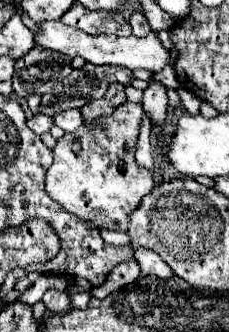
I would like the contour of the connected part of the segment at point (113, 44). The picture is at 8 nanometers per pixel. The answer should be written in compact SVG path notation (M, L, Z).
M42 21L38 25L38 33L34 33L34 41L38 47L58 51L68 57L84 57L92 65L120 65L126 69L150 69L150 71L160 71L164 65L170 63L168 49L162 45L160 37L156 31L150 31L146 37L116 37L116 35L88 35L82 33L80 29L62 25L62 21Z

